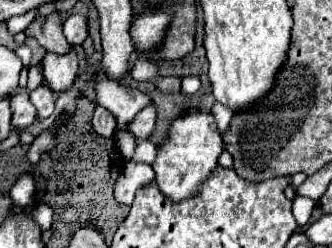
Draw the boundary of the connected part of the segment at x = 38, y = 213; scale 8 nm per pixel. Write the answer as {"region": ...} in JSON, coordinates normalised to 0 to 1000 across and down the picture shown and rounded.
{"region":[[[120,819],[108,835],[90,843],[90,867],[120,899],[127,931],[145,931],[157,907],[157,843],[145,835],[145,819]]]}

